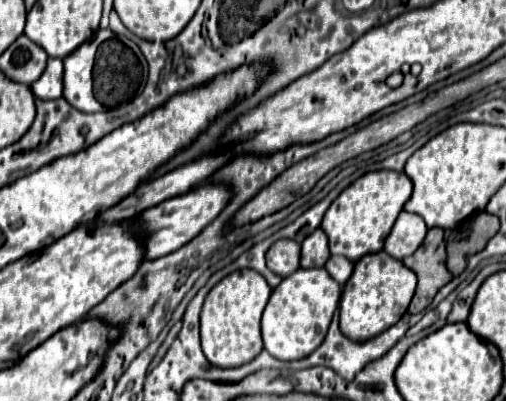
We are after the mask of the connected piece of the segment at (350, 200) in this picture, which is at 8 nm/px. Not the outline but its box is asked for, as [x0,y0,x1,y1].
[321,171,413,261]

